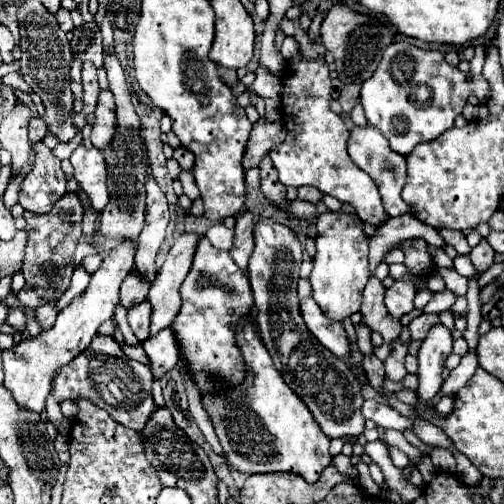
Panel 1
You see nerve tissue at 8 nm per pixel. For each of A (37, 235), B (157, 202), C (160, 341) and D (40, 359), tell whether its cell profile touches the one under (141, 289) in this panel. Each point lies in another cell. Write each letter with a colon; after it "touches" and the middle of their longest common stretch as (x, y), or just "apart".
A: apart
B: touches (141, 276)
C: apart
D: touches (121, 284)

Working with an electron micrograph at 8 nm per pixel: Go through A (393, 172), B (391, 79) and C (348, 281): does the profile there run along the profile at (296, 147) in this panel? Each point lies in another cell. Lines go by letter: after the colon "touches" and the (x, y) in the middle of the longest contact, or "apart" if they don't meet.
A: touches (368, 174)
B: apart
C: touches (360, 217)

